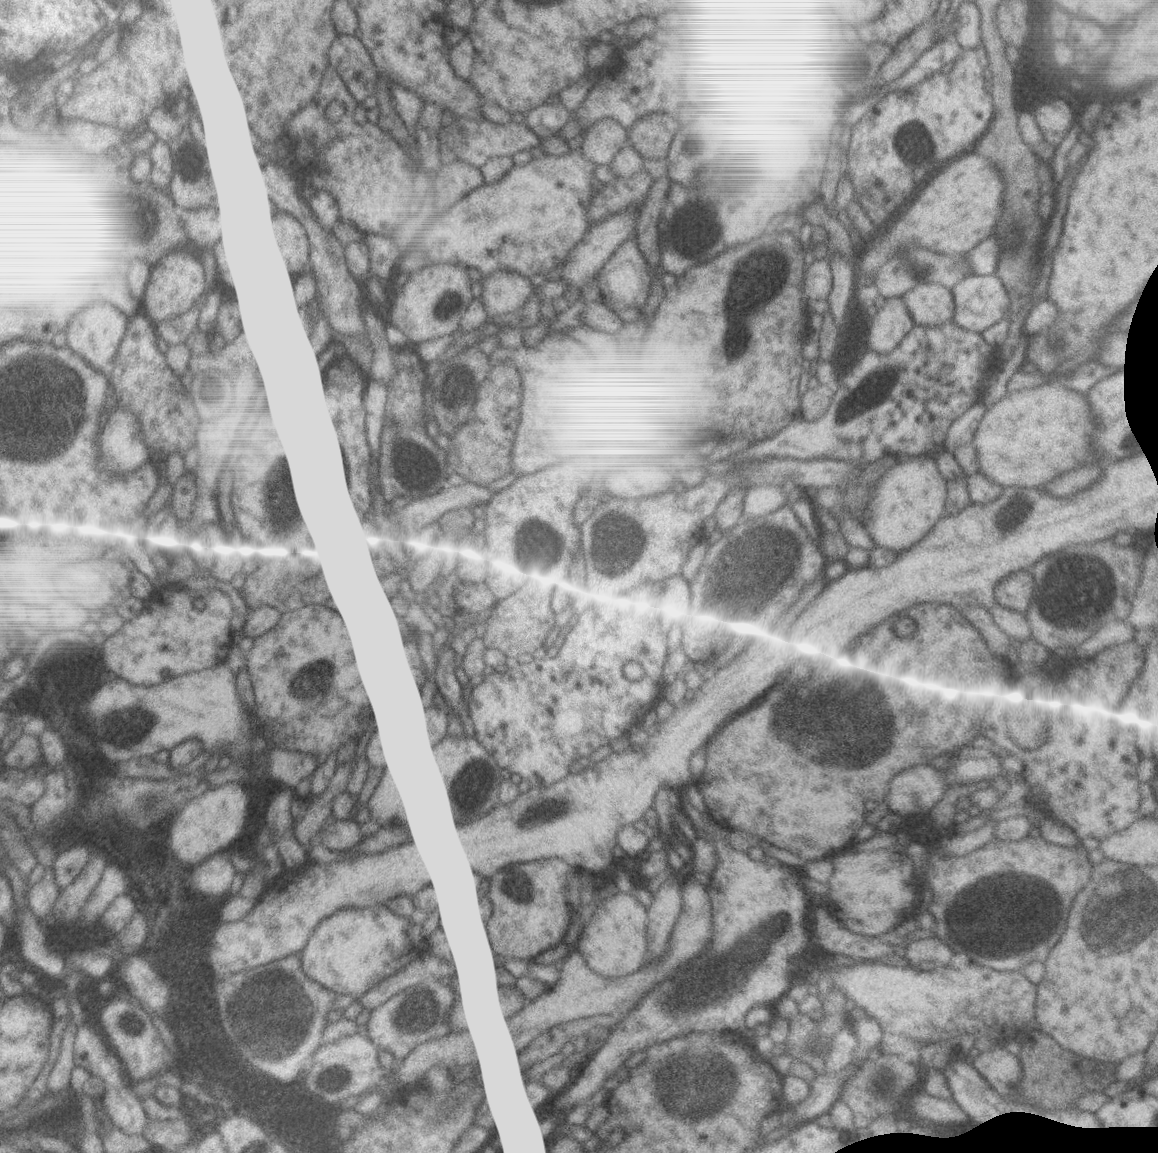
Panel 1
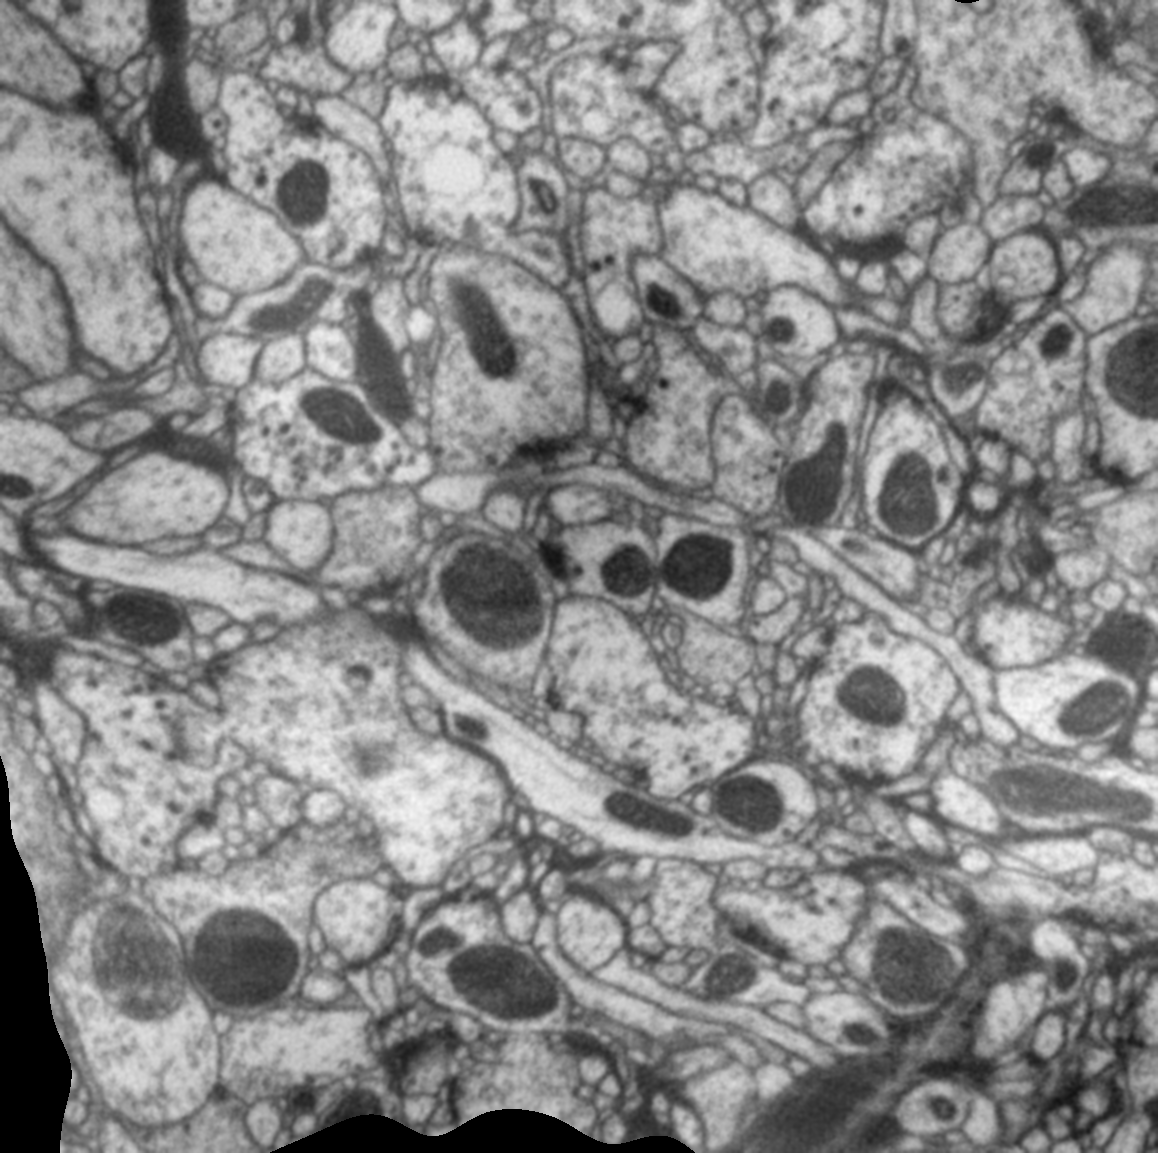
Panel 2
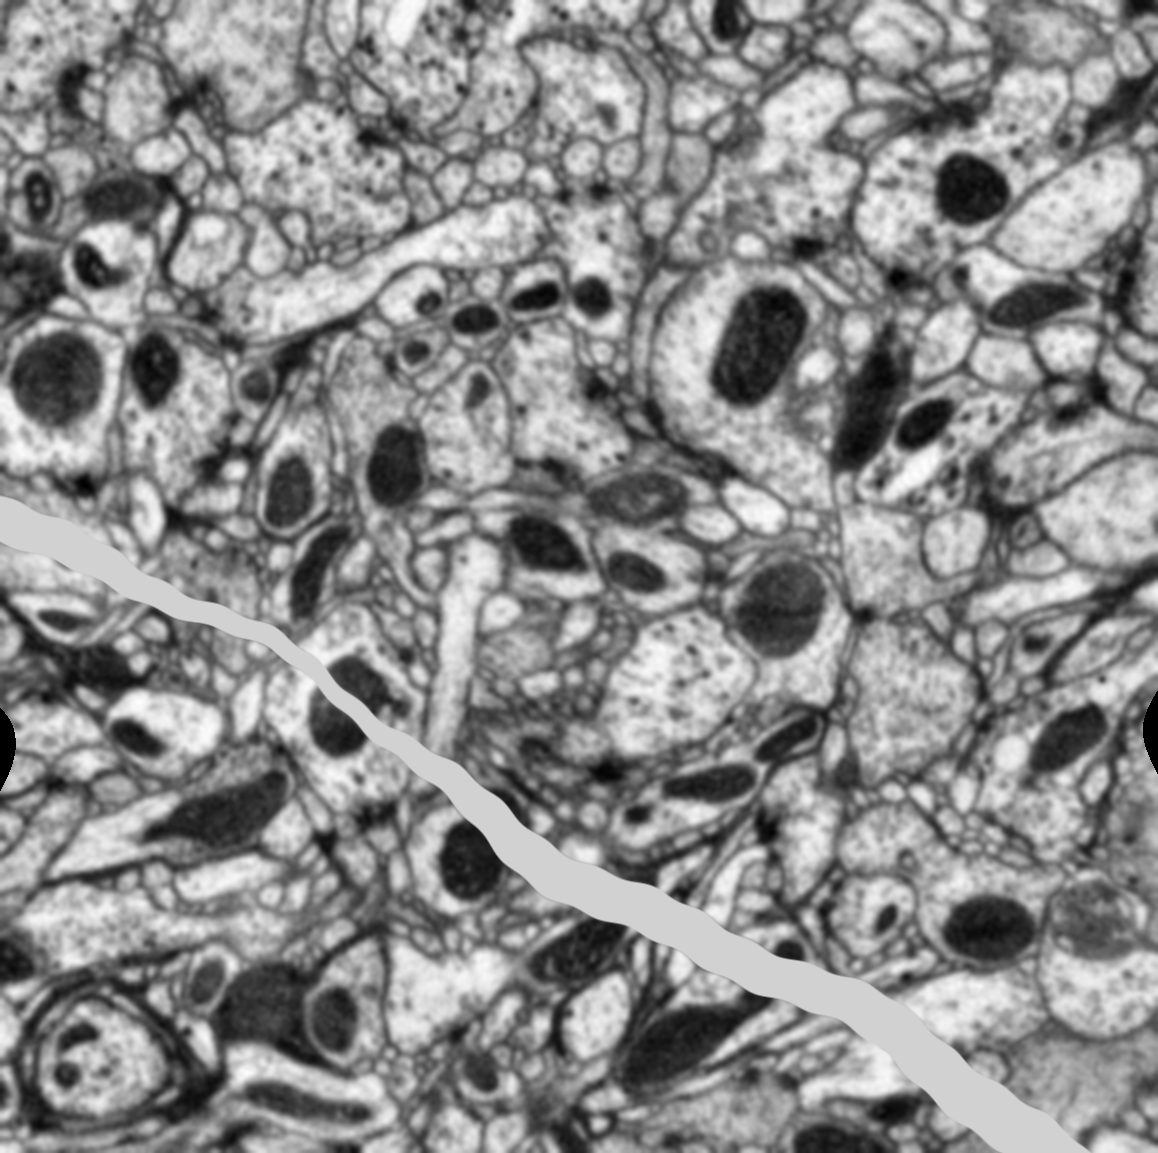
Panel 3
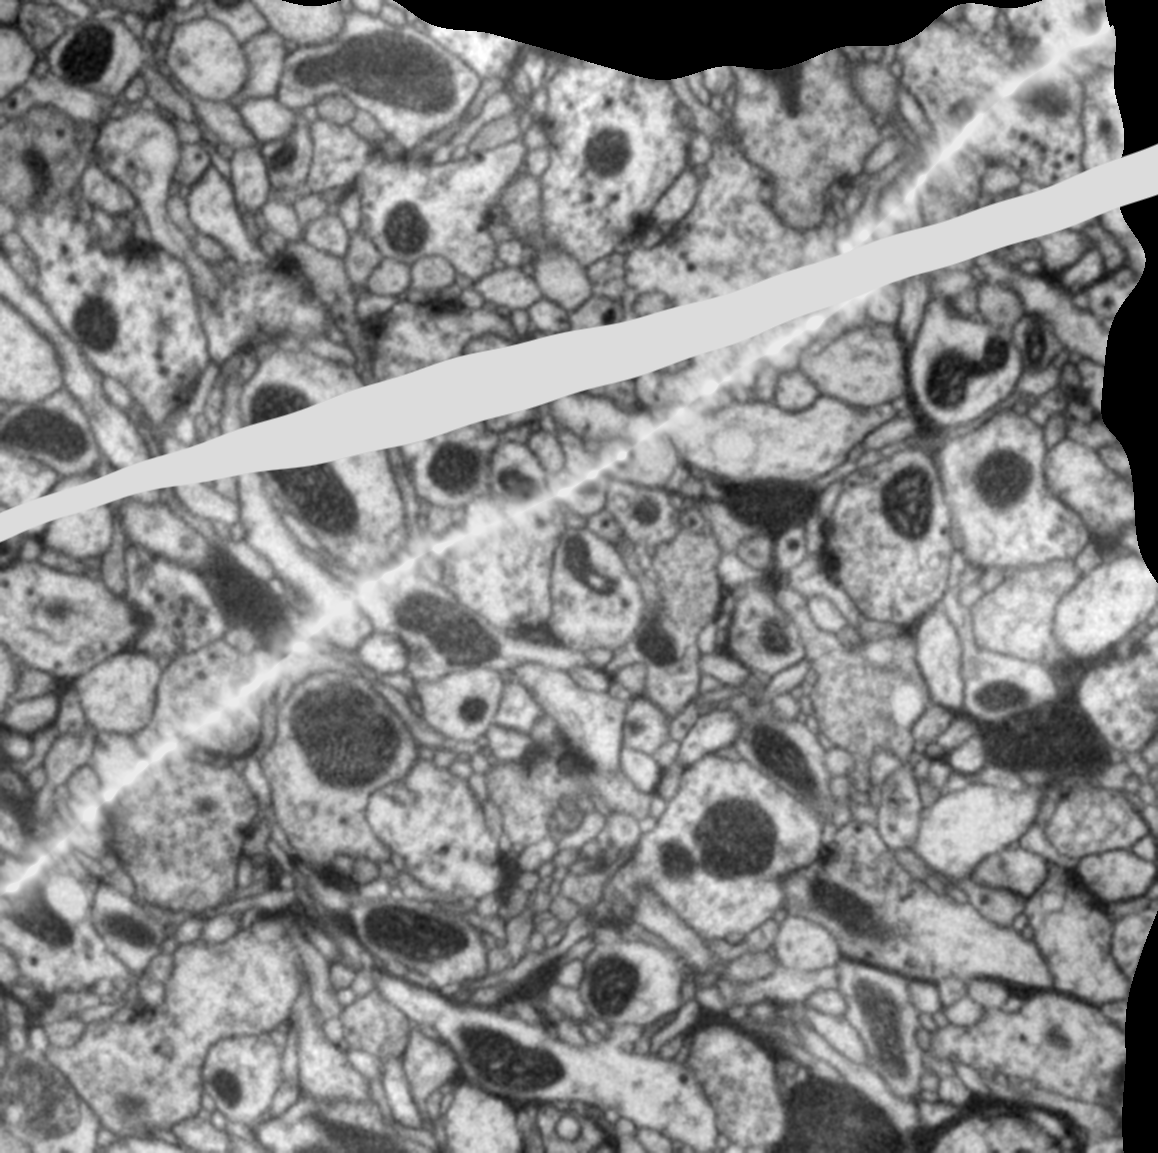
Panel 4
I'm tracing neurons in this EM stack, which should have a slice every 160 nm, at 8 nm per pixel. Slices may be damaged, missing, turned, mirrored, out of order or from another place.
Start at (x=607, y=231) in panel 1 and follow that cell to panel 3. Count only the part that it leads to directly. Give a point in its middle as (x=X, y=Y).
(x=534, y=290)

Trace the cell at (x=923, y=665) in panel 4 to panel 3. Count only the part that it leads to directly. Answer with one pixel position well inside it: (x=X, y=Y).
(x=147, y=517)

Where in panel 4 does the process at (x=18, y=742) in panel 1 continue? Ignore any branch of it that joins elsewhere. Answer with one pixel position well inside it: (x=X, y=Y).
(x=999, y=907)

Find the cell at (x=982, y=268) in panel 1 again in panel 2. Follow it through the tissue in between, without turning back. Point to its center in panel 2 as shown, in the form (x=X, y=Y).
(x=207, y=299)

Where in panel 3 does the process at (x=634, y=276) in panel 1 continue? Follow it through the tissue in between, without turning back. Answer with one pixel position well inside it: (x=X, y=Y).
(x=596, y=240)

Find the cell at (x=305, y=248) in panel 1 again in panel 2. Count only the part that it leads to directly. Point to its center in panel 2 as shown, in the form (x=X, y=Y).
(x=960, y=250)

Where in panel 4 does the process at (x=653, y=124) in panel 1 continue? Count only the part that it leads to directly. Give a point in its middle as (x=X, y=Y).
(x=391, y=278)

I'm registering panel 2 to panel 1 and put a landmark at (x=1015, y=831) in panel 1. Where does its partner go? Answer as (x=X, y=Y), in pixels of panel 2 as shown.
(x=220, y=863)

